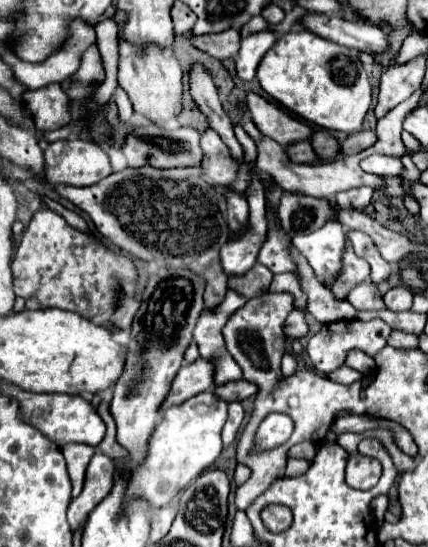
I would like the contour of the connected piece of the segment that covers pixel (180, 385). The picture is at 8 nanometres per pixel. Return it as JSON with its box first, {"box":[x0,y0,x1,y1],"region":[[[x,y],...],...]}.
{"box":[161,359,213,413],"region":[[[197,359],[189,365],[183,365],[177,373],[177,377],[173,379],[169,397],[165,397],[165,405],[161,405],[161,413],[165,413],[165,409],[179,405],[203,391],[211,391],[213,389],[213,367],[211,363],[207,363],[205,359]]]}

